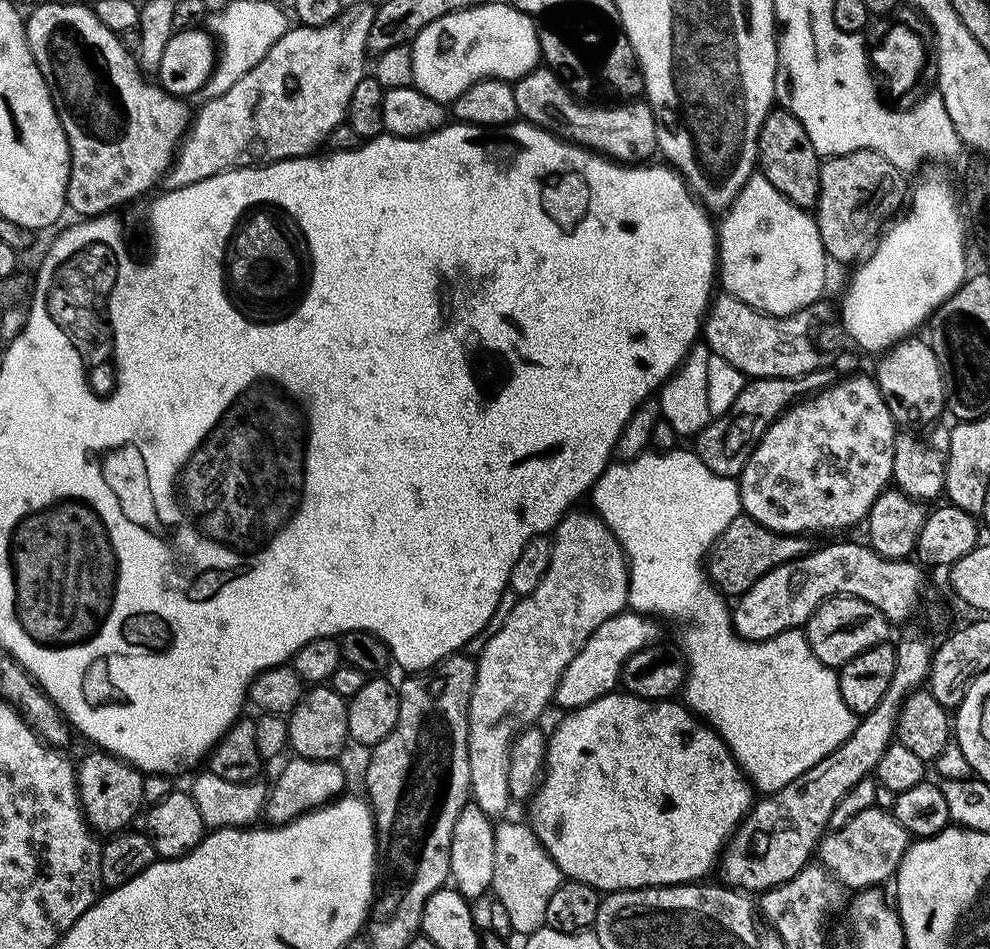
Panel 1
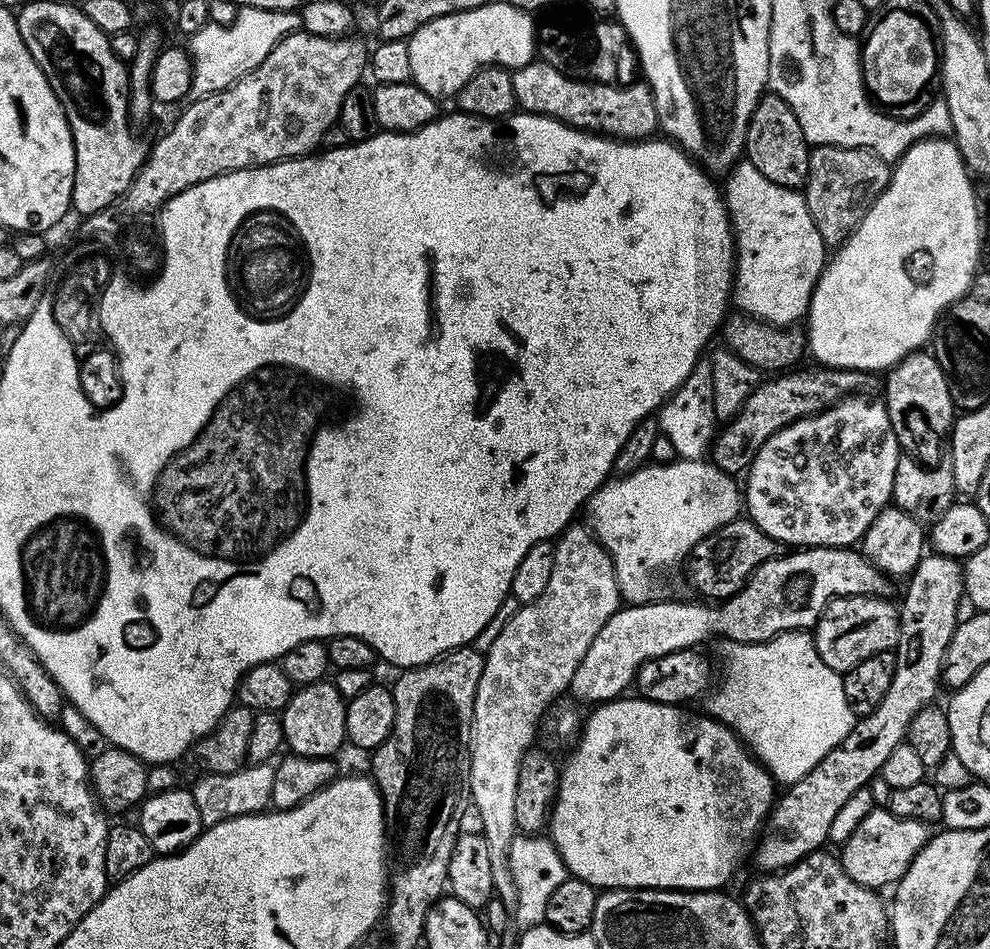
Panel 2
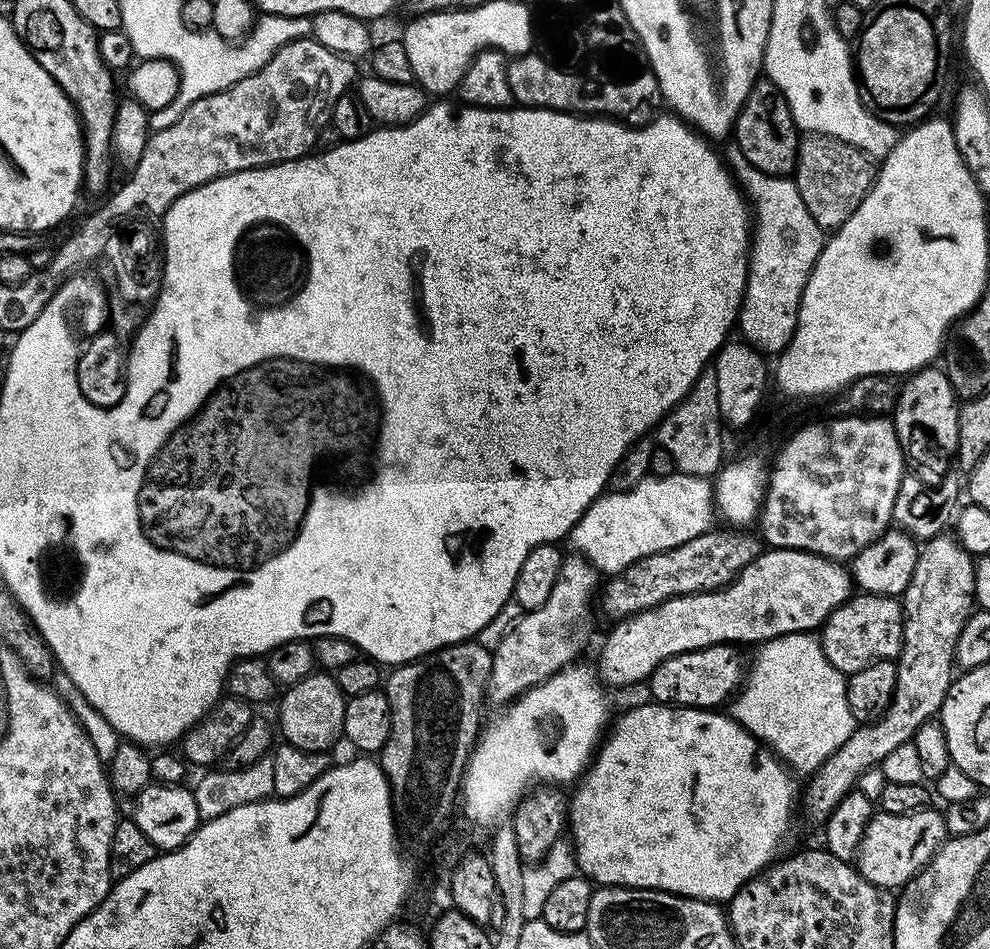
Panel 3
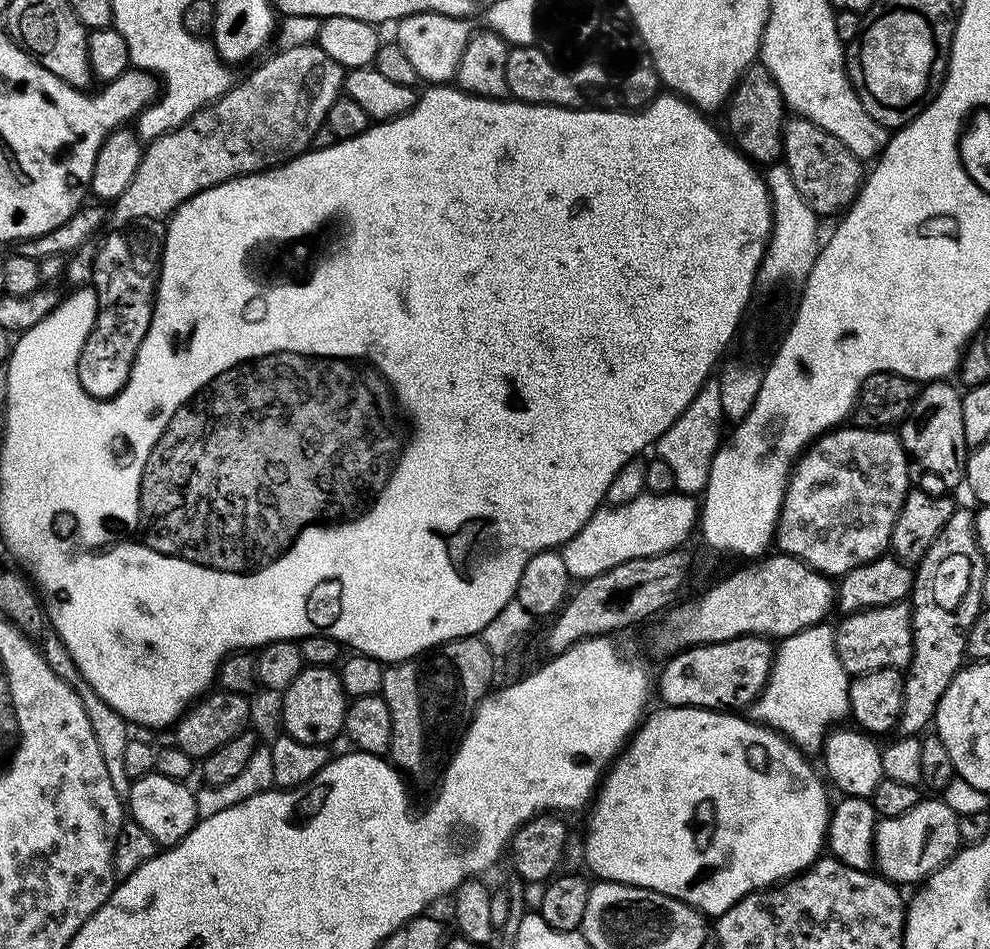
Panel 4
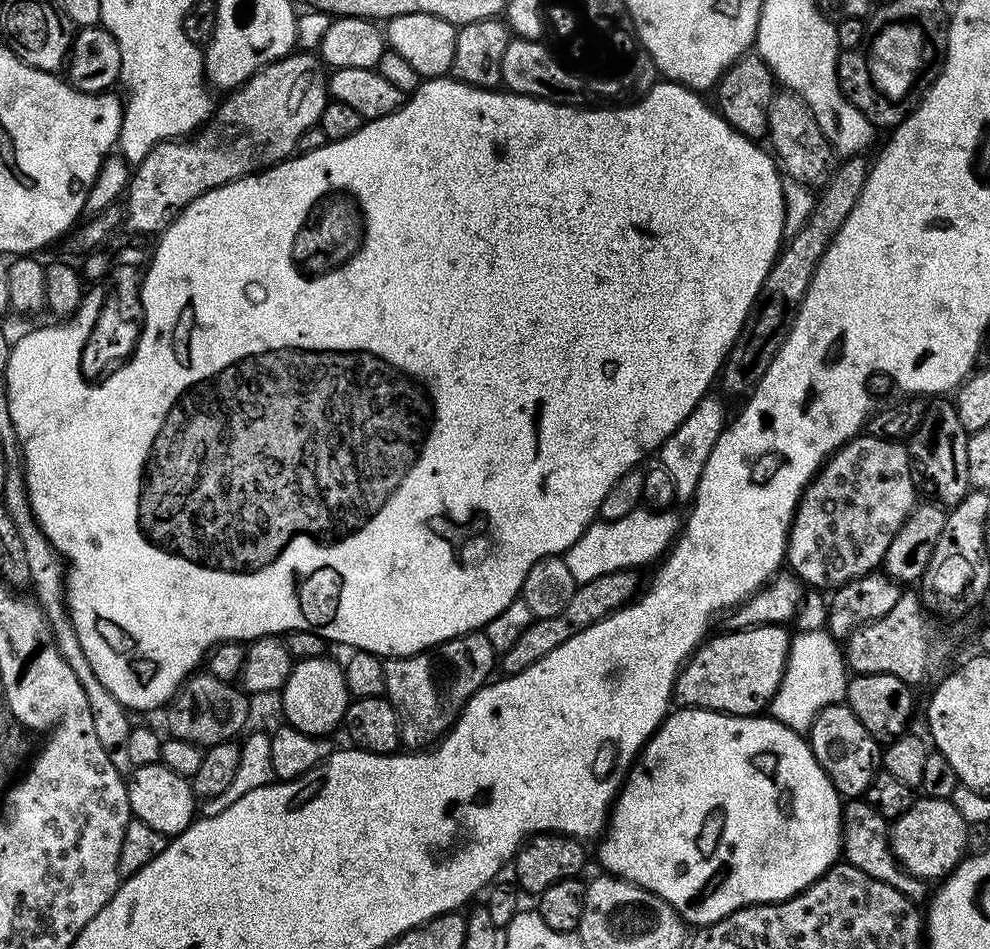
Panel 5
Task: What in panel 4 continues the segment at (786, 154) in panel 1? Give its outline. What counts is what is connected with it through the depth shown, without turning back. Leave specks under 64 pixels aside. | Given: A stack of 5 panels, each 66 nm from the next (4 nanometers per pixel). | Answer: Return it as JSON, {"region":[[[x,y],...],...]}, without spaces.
{"region":[[[763,63],[749,64],[740,81],[736,83],[736,88],[726,105],[727,112],[727,135],[749,160],[760,166],[768,166],[781,159],[784,151],[786,105],[784,95],[778,90],[770,70],[764,67]]]}

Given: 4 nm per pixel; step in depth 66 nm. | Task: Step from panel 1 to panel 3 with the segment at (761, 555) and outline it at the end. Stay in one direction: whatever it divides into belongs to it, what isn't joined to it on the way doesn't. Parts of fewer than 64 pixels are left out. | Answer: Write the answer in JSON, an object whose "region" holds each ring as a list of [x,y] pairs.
{"region":[[[728,530],[732,532],[703,532],[682,546],[650,554],[631,564],[616,576],[608,576],[598,592],[598,608],[609,616],[609,621],[625,620],[627,616],[650,610],[675,596],[689,596],[695,592],[713,592],[725,588],[736,579],[754,558],[762,551],[762,544],[748,530]]]}

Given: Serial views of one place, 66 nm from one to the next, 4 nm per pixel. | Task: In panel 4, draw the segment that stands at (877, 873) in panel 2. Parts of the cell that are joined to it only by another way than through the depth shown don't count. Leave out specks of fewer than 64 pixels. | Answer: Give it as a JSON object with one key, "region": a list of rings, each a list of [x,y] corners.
{"region":[[[922,798],[898,818],[877,819],[872,843],[875,871],[897,886],[919,885],[960,851],[960,824],[961,817],[942,798]]]}

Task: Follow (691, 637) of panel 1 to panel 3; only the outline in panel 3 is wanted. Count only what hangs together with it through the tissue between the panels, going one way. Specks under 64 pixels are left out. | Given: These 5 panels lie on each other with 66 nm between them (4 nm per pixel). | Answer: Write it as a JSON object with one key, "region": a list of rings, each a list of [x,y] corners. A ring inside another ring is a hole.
{"region":[[[676,471],[673,476],[647,476],[638,486],[625,492],[605,491],[582,514],[570,533],[570,541],[579,555],[587,558],[597,572],[616,576],[626,570],[634,562],[646,558],[650,554],[658,554],[662,550],[670,550],[682,546],[682,542],[690,542],[690,538],[698,538],[703,532],[713,527],[712,516],[717,515],[714,484],[711,479],[702,476],[691,476]],[[812,632],[765,640],[755,652],[746,679],[731,701],[730,715],[755,740],[771,748],[793,773],[811,774],[858,726],[854,714],[850,714],[850,702],[846,702],[845,673],[830,666]]]}

